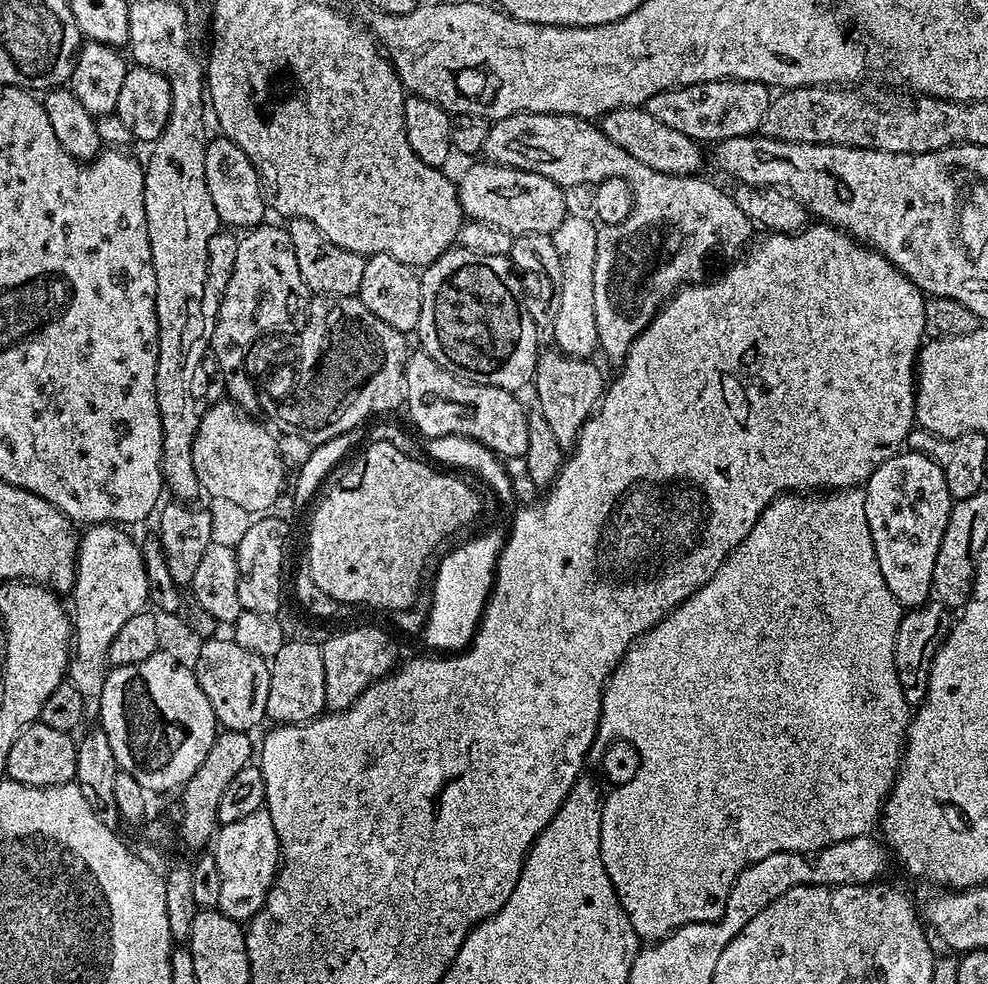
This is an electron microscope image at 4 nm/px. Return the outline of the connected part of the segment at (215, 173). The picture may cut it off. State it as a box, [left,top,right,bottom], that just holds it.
[206,134,266,230]

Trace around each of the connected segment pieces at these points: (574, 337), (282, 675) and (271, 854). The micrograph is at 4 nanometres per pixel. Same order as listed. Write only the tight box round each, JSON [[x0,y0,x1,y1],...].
[[550,214,601,358],[266,639,326,725],[214,808,280,922]]

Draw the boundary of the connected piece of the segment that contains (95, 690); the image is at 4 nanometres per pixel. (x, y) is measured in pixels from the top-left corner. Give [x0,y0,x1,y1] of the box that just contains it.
[66,523,148,718]

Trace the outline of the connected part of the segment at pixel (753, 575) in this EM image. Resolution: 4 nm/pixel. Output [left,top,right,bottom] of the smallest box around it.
[596,487,910,942]

